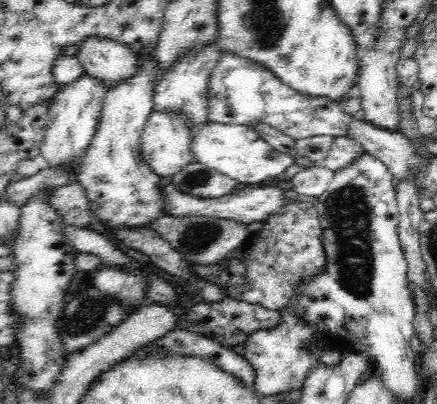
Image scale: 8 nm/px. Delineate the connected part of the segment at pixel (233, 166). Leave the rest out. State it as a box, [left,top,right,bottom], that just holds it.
[191,121,293,186]

